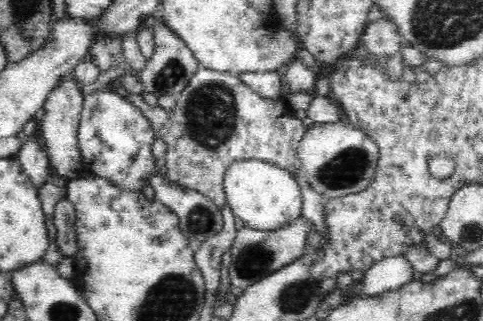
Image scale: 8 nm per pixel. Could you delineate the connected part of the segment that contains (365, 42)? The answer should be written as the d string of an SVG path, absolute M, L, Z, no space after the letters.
M384 15L375 21L369 21L361 36L361 46L368 50L370 58L392 56L400 51L403 38L398 25Z

